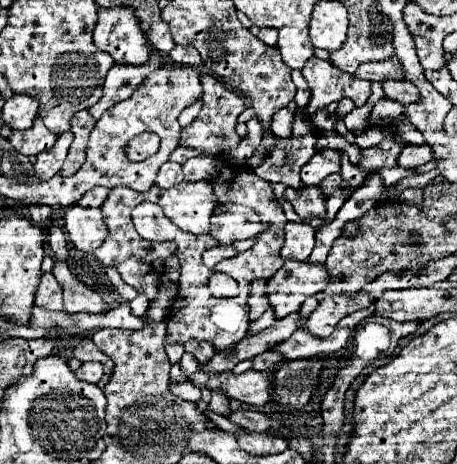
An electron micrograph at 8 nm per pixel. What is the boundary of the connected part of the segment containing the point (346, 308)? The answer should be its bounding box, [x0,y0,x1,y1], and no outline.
[306,293,374,337]

